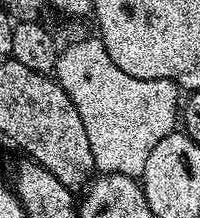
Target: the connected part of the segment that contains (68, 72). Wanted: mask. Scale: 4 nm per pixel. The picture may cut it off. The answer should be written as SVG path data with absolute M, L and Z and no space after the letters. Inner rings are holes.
M95 35L85 38L84 41L73 42L68 49L64 48L55 64L53 76L59 82L60 87L69 95L69 99L73 99L73 107L77 107L77 115L81 115L81 123L85 123L85 132L89 135L89 147L93 147L96 170L103 175L116 173L117 175L136 179L142 178L145 171L145 163L148 162L149 155L153 152L153 147L156 147L157 143L160 143L161 139L165 139L170 133L176 132L177 122L181 117L181 90L179 86L169 79L133 79L133 75L125 75L125 71L121 71L121 67L117 67L117 63L113 63L113 59L109 59L102 40Z

